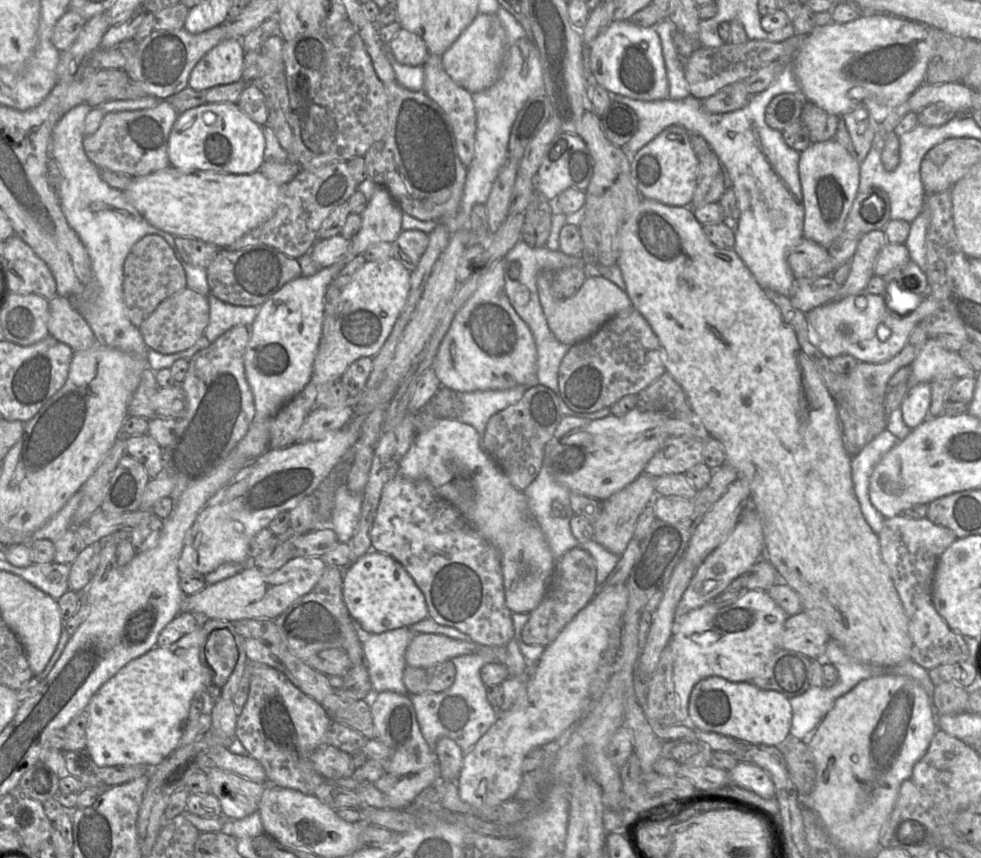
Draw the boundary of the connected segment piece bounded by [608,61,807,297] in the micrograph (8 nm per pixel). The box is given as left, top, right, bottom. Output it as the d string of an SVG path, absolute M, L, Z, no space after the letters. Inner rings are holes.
M791 61L783 63L780 74L767 89L752 95L743 108L727 113L709 113L704 109L702 100L691 95L678 100L667 97L645 101L608 93L611 101L626 104L637 115L638 129L622 148L631 158L671 125L682 126L689 133L701 135L706 140L727 171L738 199L740 217L733 225L734 250L764 290L772 290L789 297L795 278L787 257L803 238L805 217L799 177L800 152L785 143L781 131L767 125L765 111L769 102L783 93L797 95L803 105L807 102L795 77Z

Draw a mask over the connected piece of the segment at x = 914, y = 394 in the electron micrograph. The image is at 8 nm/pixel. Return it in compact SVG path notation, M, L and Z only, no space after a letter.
M919 383L908 388L901 409L904 422L911 429L919 426L929 417L931 405L931 384Z

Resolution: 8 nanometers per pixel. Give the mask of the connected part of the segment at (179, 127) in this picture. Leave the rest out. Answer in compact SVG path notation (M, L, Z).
M230 102L205 103L179 113L168 140L170 166L183 170L253 173L264 161L264 150L262 127Z

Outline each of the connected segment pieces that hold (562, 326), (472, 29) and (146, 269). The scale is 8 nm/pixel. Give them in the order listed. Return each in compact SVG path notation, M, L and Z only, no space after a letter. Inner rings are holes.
M541 273L537 277L540 303L554 336L563 344L573 346L595 334L609 319L632 307L627 293L610 280L589 273L579 291L570 298L555 299L551 293L553 273Z
M479 13L441 56L443 68L456 84L470 93L481 92L500 77L505 48L506 34L497 15Z
M147 235L134 244L123 266L122 294L126 314L135 327L139 328L164 299L185 287L185 271L162 237Z

